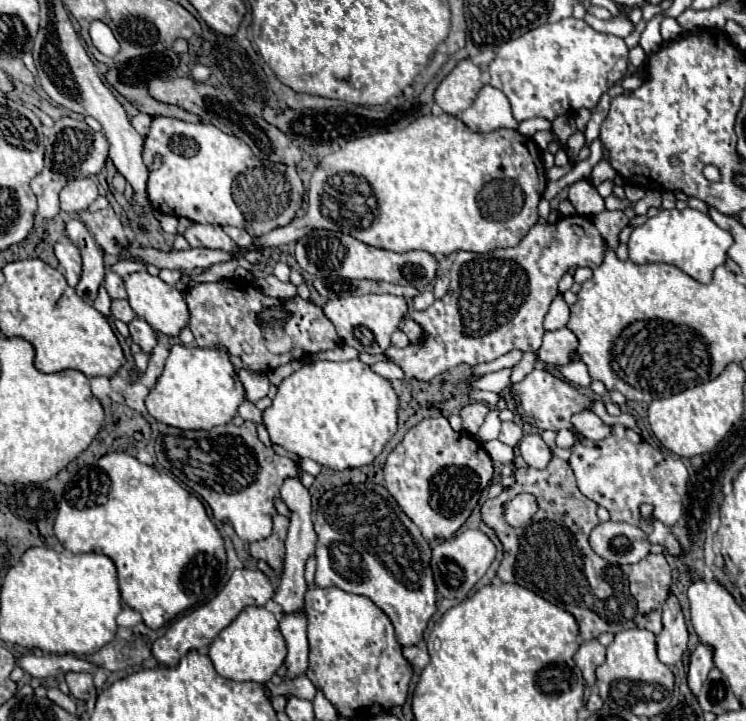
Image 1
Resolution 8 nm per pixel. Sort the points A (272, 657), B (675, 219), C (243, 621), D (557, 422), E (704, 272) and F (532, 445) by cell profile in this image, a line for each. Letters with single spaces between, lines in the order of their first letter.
A C
B E
D
F

